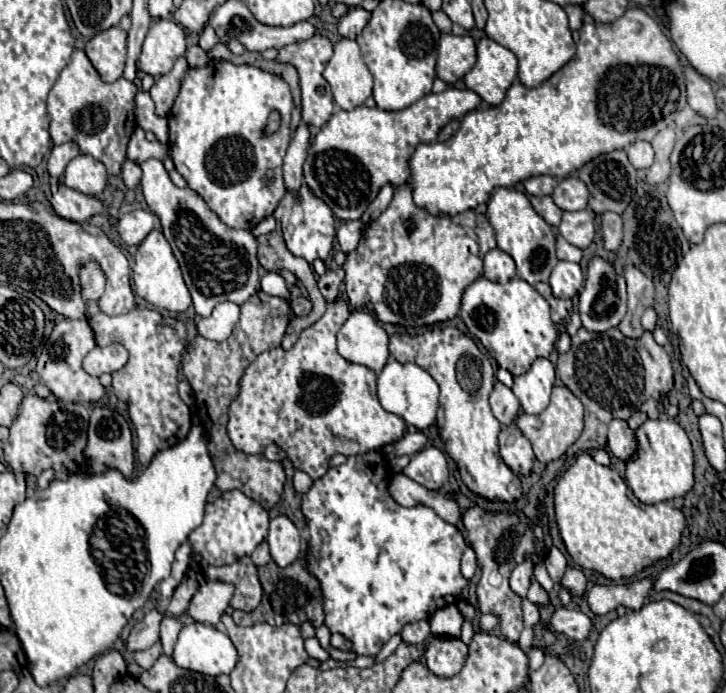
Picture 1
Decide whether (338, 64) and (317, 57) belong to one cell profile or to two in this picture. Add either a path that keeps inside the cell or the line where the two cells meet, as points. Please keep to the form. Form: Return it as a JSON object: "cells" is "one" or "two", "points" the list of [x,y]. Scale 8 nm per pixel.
{"cells":"two","points":[[334,42],[333,56],[328,60],[323,75],[331,86],[336,108]]}

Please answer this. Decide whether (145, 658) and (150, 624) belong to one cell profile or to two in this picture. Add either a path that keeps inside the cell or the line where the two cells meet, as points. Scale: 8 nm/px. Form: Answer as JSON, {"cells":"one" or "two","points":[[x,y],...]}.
{"cells":"two","points":[[131,655],[134,652],[140,650],[147,650],[148,648],[151,648],[154,644],[156,644],[156,642],[161,641]]}

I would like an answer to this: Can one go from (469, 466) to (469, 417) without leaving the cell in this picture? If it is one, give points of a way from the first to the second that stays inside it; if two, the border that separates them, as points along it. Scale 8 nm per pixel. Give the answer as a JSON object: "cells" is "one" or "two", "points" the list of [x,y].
{"cells":"one","points":[[467,442]]}

